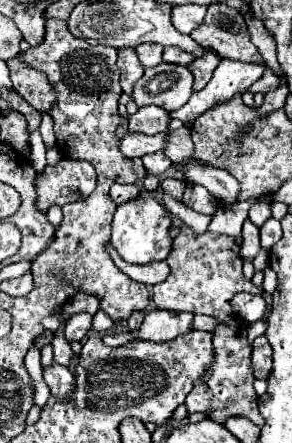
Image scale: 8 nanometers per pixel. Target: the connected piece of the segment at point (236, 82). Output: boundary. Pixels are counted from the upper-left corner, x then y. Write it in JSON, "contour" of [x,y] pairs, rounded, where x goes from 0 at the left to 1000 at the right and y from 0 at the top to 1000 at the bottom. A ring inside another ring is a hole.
{"contour":[[[757,138],[729,160],[723,183],[688,205],[668,205],[654,223],[606,251],[586,251],[592,269],[620,269],[640,287],[709,246],[777,233],[791,219],[829,214],[829,226],[853,242],[870,239],[866,210],[846,201],[901,169],[908,151],[873,142],[825,142],[825,138]],[[839,210],[839,214],[832,214]]]}

